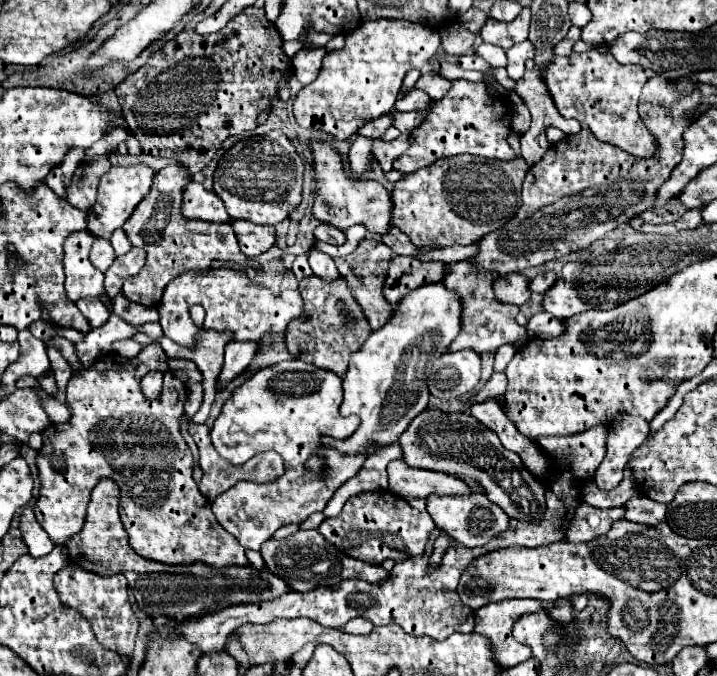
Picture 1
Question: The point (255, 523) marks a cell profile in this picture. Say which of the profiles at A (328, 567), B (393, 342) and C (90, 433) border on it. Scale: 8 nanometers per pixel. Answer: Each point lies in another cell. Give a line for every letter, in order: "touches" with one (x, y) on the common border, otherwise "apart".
A: touches (264, 541)
B: touches (343, 438)
C: touches (224, 529)

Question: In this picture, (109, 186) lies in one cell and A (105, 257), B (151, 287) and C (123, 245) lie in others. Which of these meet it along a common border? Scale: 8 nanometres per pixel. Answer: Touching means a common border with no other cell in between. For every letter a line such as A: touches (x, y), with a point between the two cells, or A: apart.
A: touches (102, 236)
B: touches (140, 201)
C: touches (114, 231)

